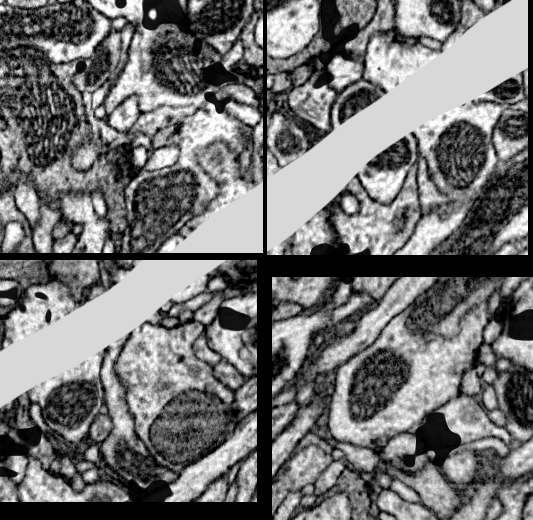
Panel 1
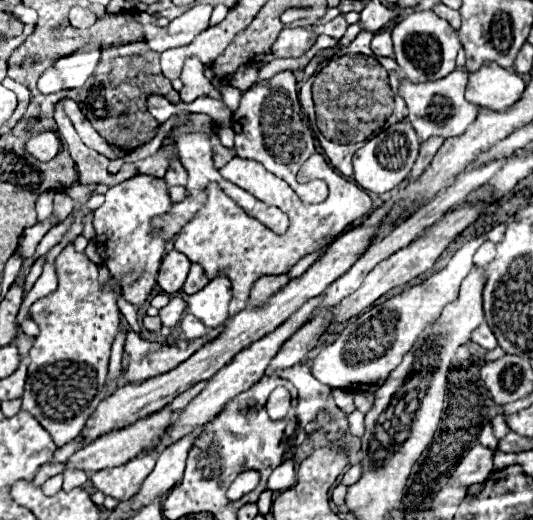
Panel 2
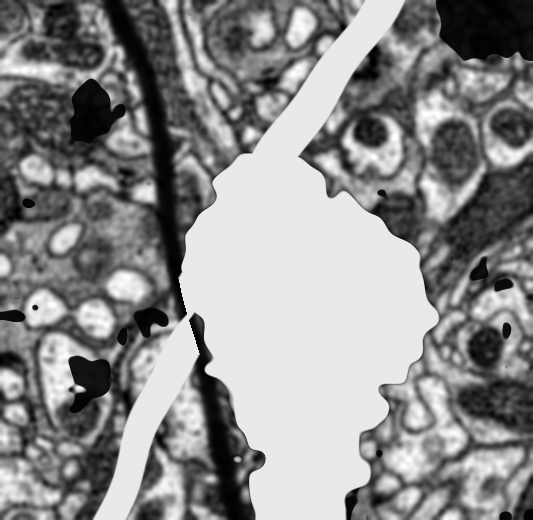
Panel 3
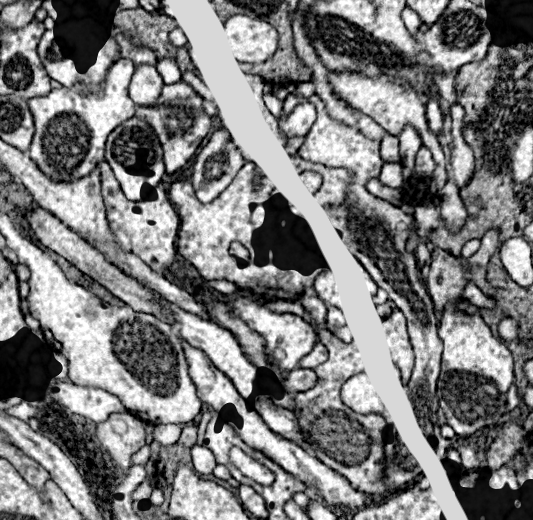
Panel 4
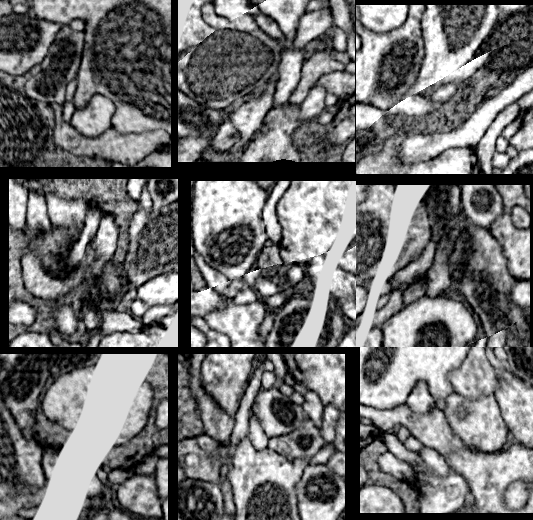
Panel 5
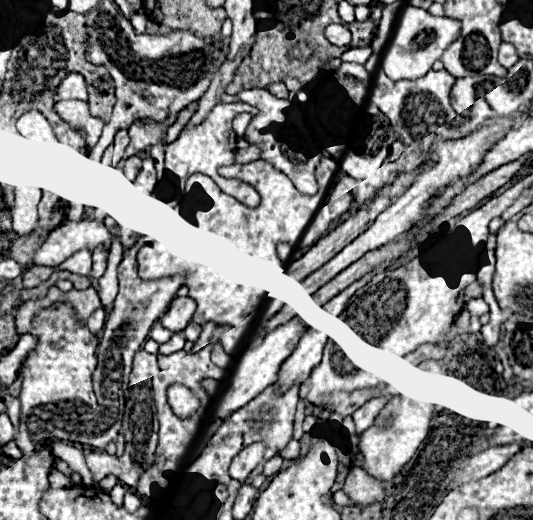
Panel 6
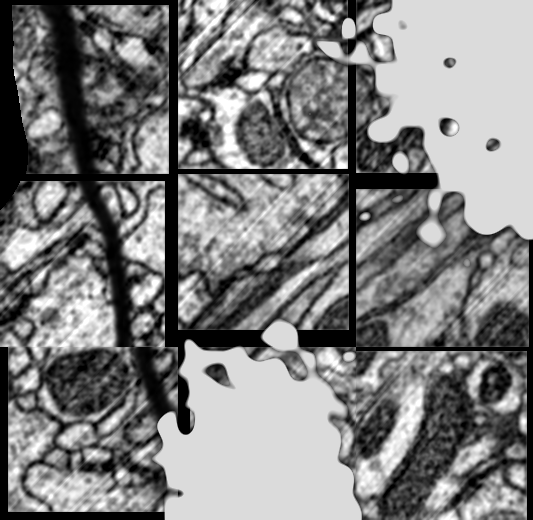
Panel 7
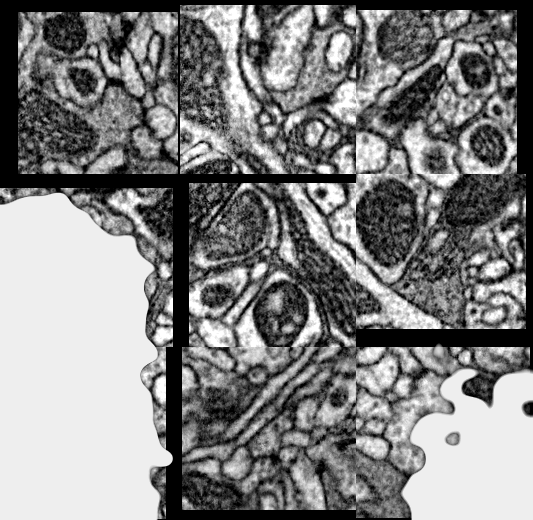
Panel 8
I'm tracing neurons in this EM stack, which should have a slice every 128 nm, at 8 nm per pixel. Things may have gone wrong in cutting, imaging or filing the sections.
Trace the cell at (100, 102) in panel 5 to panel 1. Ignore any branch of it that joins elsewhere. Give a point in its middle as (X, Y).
(123, 118)

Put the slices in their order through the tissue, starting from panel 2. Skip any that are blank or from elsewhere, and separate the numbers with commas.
2, 7, 6, 4, 1, 5, 3, 8

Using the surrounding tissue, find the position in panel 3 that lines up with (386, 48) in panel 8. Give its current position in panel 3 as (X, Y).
(398, 34)

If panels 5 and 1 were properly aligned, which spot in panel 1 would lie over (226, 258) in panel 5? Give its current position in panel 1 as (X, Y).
(65, 421)

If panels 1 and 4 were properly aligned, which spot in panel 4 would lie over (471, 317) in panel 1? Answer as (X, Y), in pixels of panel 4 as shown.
(53, 296)

